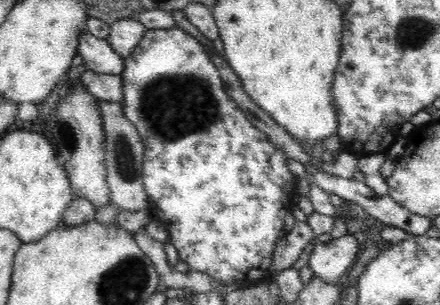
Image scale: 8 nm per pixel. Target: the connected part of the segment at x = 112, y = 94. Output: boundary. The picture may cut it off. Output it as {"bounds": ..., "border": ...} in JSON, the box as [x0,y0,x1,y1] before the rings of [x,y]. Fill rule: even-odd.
{"bounds":[81,69,124,102],"border":[[[86,69],[81,73],[83,88],[96,98],[104,101],[124,102],[123,77],[114,73],[99,73]]]}

